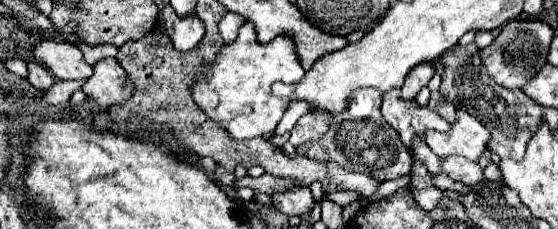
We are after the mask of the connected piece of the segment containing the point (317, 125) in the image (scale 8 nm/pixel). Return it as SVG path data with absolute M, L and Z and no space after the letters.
M308 112L308 114L304 114L296 122L296 126L292 130L292 136L290 136L290 142L294 146L316 142L316 140L322 138L322 134L328 132L330 122L332 122L332 116L330 114L314 114L314 112Z

